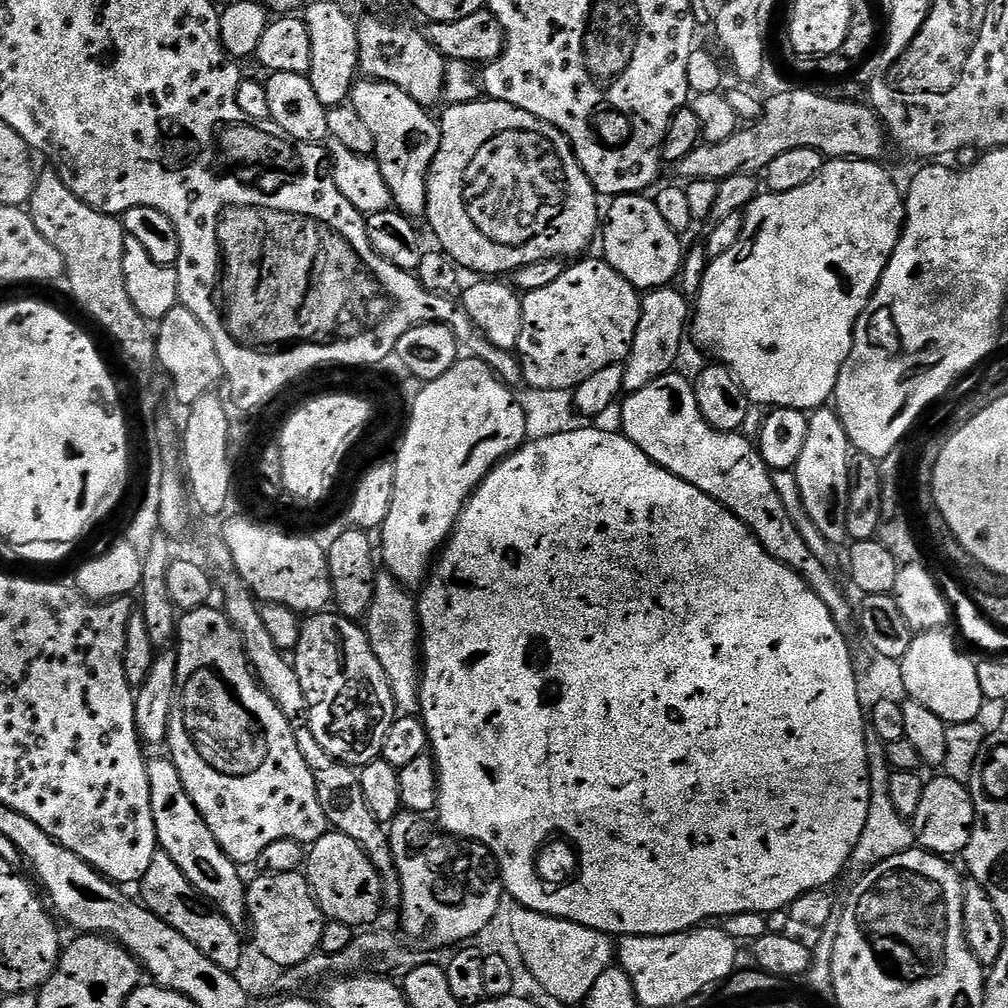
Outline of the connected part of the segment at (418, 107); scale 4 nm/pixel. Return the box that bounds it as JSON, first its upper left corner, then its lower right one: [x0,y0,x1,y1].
[350,79,440,218]

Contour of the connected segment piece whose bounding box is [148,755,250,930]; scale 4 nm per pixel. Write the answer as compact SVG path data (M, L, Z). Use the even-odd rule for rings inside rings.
M167 755L148 760L150 782L150 806L154 810L154 826L159 851L174 858L174 866L190 878L192 885L218 909L229 922L240 930L249 923L248 889L246 880L240 877L241 869L218 846L210 826L202 818L198 806L186 794L186 786L178 774L176 765Z

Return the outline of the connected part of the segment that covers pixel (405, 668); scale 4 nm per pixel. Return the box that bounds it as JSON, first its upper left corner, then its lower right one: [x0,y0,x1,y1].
[364,572,422,714]

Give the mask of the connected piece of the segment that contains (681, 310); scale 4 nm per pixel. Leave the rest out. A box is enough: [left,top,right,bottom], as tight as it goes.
[623,286,690,393]

